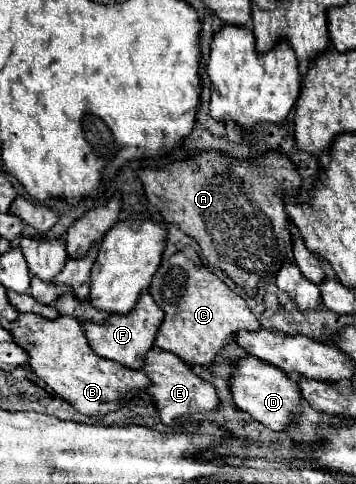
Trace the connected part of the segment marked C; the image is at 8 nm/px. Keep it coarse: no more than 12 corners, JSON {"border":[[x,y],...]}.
{"border":[[192,247],[162,261],[148,291],[166,313],[154,343],[214,363],[246,301]]}

